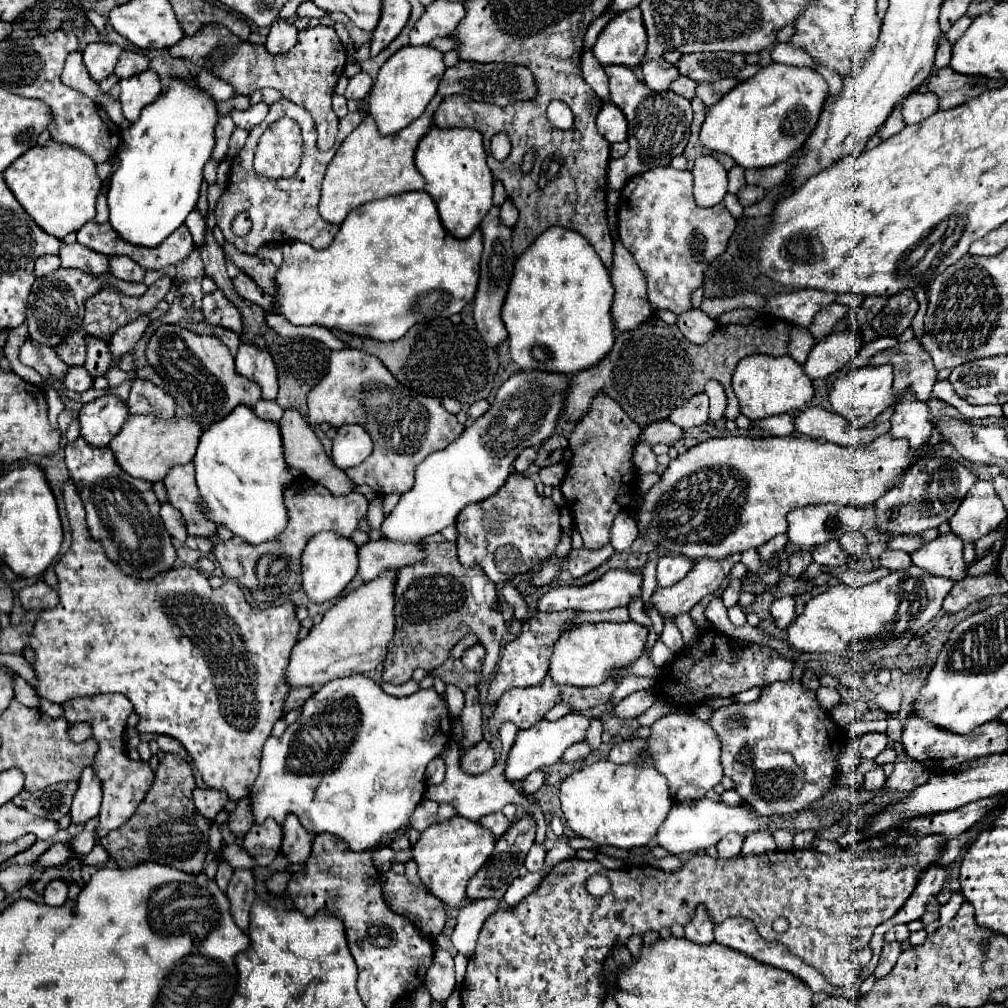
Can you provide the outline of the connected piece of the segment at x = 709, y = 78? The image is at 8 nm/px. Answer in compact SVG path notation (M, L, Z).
M697 52L681 56L679 72L695 82L715 82L727 76L737 76L747 66L745 54L733 52Z

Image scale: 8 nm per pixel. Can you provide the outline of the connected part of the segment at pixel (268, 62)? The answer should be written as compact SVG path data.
M205 24L201 30L197 30L197 34L183 36L183 40L179 40L175 46L169 46L167 52L173 58L189 58L201 68L213 70L219 78L225 78L227 82L231 82L231 86L239 94L245 94L245 96L249 96L251 92L259 88L267 88L267 86L277 88L287 100L301 104L313 116L317 132L319 132L317 148L327 150L329 146L333 146L339 118L335 116L331 108L331 96L346 66L347 54L331 26L317 26L317 28L301 30L299 42L297 46L293 46L293 50L289 50L289 54L273 56L265 50L265 46L239 40L225 26Z

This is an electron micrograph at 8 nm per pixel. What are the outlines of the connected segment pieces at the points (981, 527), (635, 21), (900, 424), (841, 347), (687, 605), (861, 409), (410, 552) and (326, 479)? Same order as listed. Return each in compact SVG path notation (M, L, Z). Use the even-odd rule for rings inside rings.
M979 480L973 484L969 494L963 498L961 506L949 520L951 532L963 542L977 542L1007 518L1001 498L997 496L991 482Z
M633 8L617 14L599 34L593 54L601 64L639 66L647 48L645 26L641 24L641 10Z
M905 394L903 398L897 400L891 424L893 430L889 434L893 438L907 438L913 450L925 446L933 434L933 426L927 414L927 404L915 400L913 394Z
M853 330L831 334L811 348L803 364L803 372L811 380L827 378L829 374L841 370L857 354L859 348L861 348L861 336L853 334Z
M731 554L717 562L701 560L681 582L669 588L657 588L651 596L651 604L661 612L661 616L679 616L681 612L689 612L701 598L713 594L721 586L723 578L739 560L741 554Z
M889 364L875 366L875 368L861 366L855 372L851 372L849 376L839 378L833 384L833 390L829 394L831 408L839 416L843 416L851 426L857 426L857 428L867 426L869 422L873 422L883 410L887 410L895 402L891 384L893 384L893 366L889 366Z
M367 542L359 546L359 570L363 582L371 582L385 570L397 570L423 556L421 546L397 546L397 542Z
M287 408L279 426L281 426L283 442L285 442L285 460L289 462L291 468L303 470L311 480L315 480L315 482L323 484L327 490L331 490L331 494L347 494L353 490L353 482L347 478L347 474L343 470L339 470L337 466L331 464L331 460L327 458L327 454L321 446L321 440L317 438L317 434L309 426L309 422L299 414L299 410Z

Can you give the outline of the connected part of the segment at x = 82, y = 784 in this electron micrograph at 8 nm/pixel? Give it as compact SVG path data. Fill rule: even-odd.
M85 766L79 778L77 792L73 796L73 806L71 806L73 824L85 824L89 818L95 818L99 814L101 794L103 794L101 782L97 780L93 768Z

